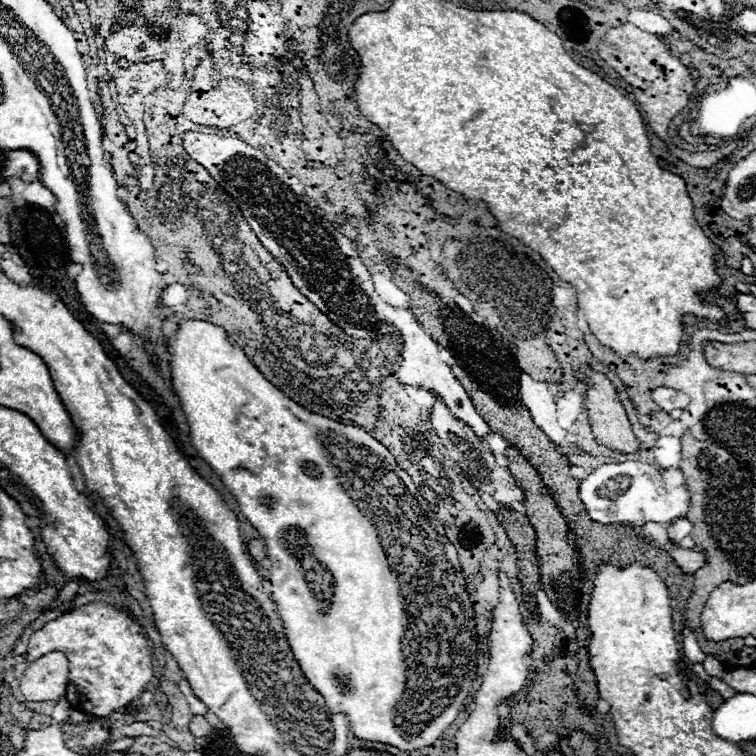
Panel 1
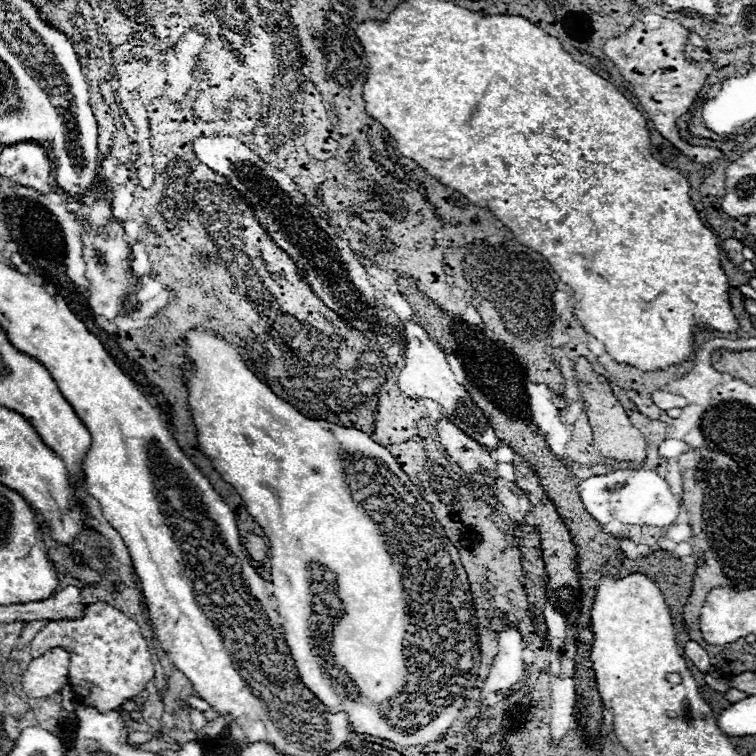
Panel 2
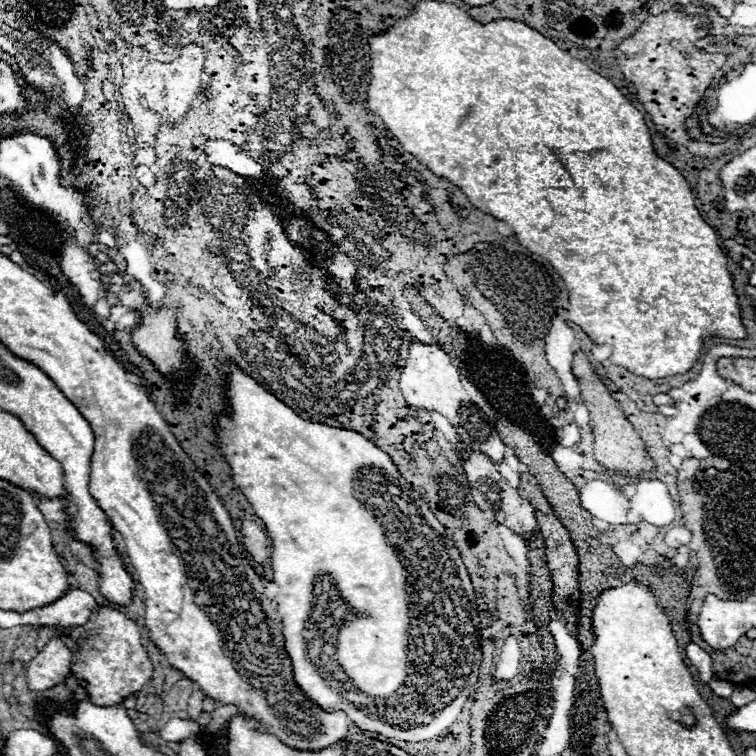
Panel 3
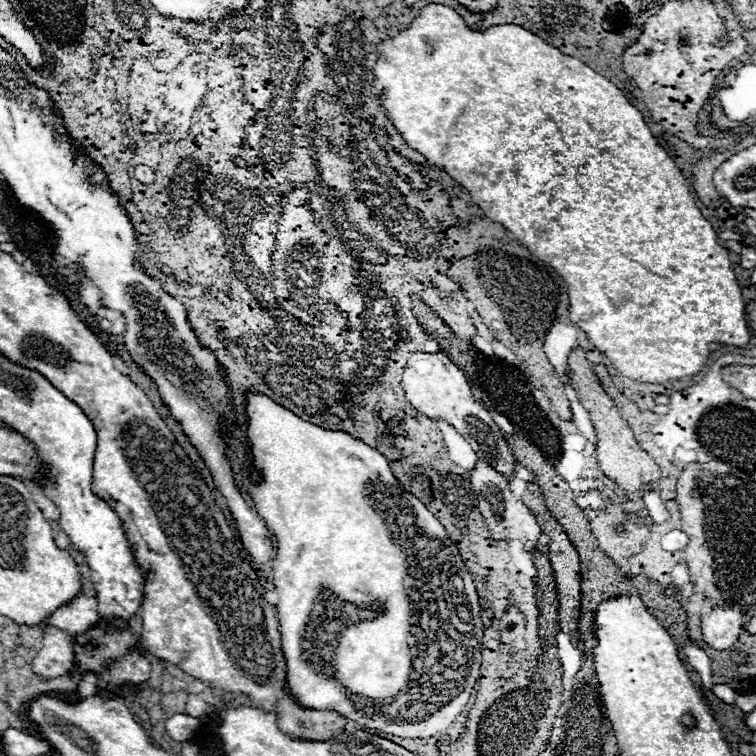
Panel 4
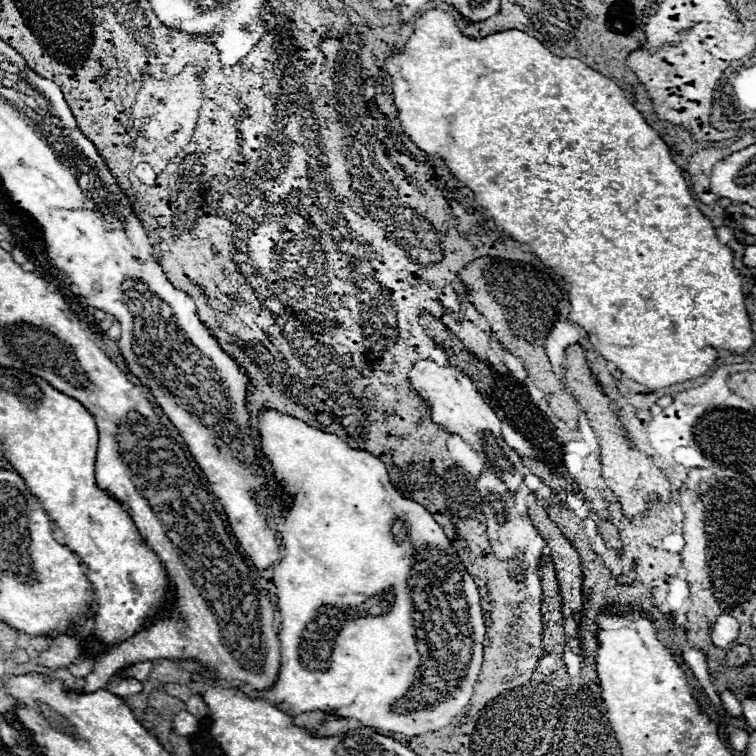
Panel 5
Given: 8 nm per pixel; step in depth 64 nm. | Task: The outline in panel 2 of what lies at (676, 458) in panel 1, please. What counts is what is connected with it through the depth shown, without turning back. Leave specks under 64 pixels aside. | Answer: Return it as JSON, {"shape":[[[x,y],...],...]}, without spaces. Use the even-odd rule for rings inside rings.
{"shape":[[[666,440],[662,446],[660,446],[660,456],[662,458],[678,458],[682,456],[684,452],[688,450],[688,446],[680,440]]]}

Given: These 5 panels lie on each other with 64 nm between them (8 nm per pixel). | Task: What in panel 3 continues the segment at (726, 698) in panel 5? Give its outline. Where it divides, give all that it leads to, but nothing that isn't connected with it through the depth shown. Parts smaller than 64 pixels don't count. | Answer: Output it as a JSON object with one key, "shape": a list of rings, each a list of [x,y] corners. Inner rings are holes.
{"shape":[[[712,679],[708,686],[719,697],[729,698],[732,692],[735,690],[735,686],[730,682],[724,682],[722,680]]]}

